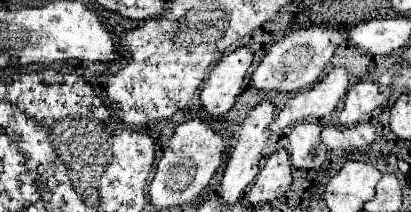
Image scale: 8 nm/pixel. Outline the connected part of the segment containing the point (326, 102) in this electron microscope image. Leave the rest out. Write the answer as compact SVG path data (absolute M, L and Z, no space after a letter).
M343 67L331 69L313 89L297 93L291 97L283 111L277 115L277 119L271 123L271 133L281 133L285 127L293 125L295 121L309 121L309 119L321 119L323 109L325 117L331 115L339 103L339 99L347 93L351 81L351 73Z

